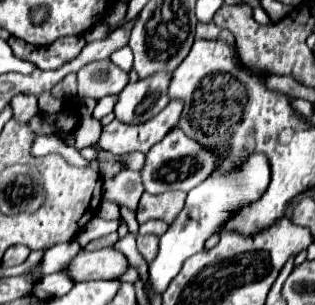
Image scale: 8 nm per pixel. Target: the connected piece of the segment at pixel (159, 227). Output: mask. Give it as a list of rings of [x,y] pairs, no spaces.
[[[152,219],[139,226],[139,234],[157,234],[163,235],[169,228],[168,224],[162,220]]]

